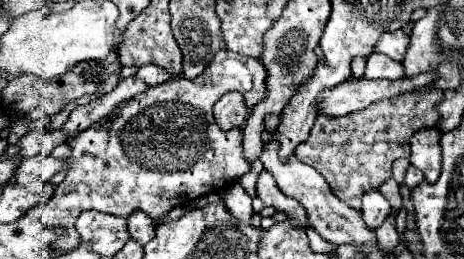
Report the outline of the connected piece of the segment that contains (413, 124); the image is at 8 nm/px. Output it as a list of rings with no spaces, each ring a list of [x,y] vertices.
[[[423,90],[423,92],[407,92],[383,102],[377,102],[373,106],[369,106],[367,110],[361,112],[351,112],[347,116],[339,116],[339,118],[331,118],[327,114],[319,114],[315,118],[315,124],[309,132],[309,138],[301,144],[297,144],[295,148],[295,156],[299,156],[299,160],[307,162],[309,166],[313,166],[317,172],[321,172],[321,176],[325,178],[325,182],[329,184],[331,192],[343,200],[347,206],[361,210],[361,196],[369,190],[377,190],[387,178],[391,178],[391,164],[397,158],[407,158],[409,156],[409,140],[411,136],[421,130],[423,126],[435,126],[439,122],[439,112],[437,112],[437,104],[443,98],[443,90]]]

